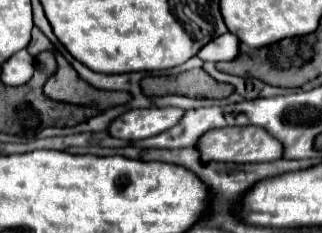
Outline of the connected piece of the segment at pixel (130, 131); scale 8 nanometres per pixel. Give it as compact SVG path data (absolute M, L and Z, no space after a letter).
M150 107L150 109L132 109L120 115L110 125L110 135L118 139L148 139L160 135L174 127L184 117L184 109L180 107Z

